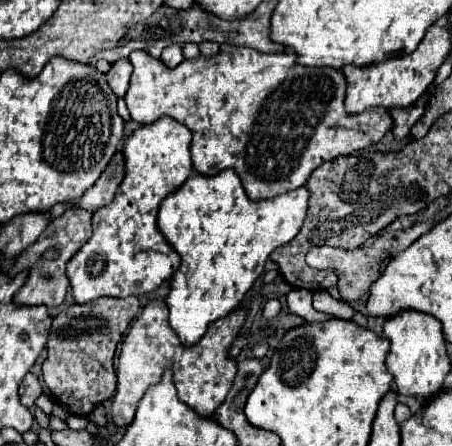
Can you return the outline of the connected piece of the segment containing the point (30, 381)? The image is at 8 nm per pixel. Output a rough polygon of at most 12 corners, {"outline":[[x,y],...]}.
{"outline":[[34,374],[20,384],[20,402],[34,408],[42,384]]}

